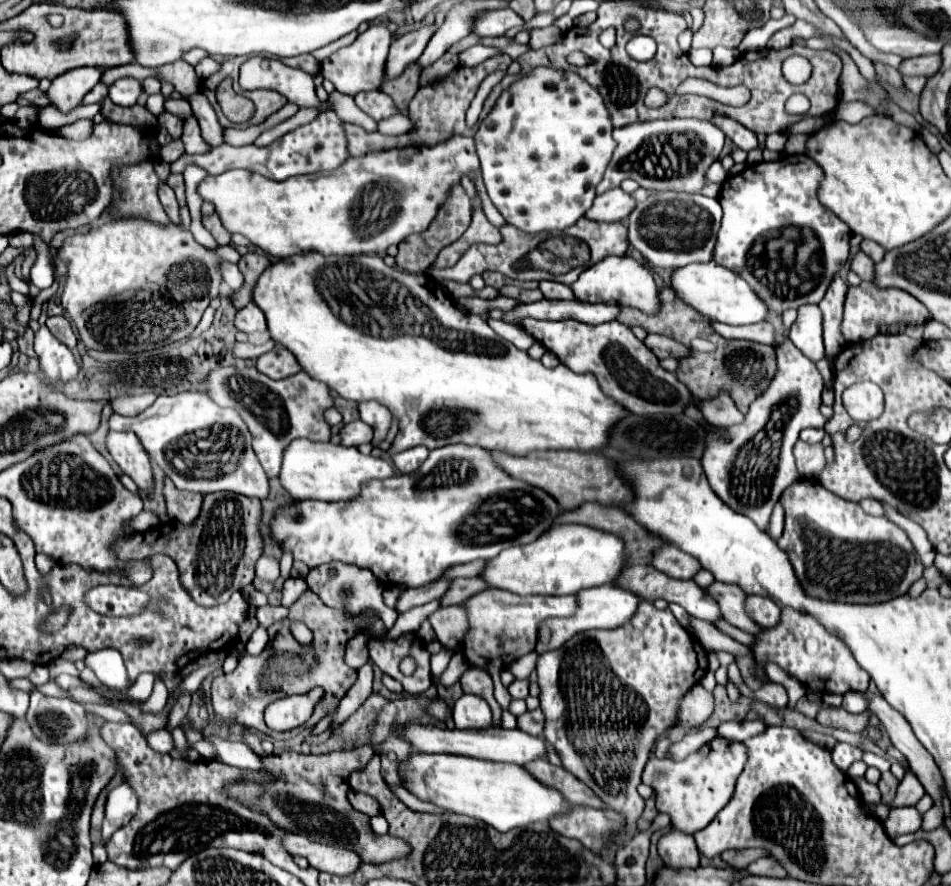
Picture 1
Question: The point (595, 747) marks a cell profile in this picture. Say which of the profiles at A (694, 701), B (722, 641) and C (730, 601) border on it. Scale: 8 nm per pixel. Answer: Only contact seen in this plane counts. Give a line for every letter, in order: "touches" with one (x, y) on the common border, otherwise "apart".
A: touches (679, 706)
B: touches (700, 643)
C: apart

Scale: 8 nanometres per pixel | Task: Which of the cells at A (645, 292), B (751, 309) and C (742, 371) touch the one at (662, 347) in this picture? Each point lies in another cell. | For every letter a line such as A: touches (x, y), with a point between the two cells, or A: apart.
A: apart
B: apart
C: touches (675, 340)

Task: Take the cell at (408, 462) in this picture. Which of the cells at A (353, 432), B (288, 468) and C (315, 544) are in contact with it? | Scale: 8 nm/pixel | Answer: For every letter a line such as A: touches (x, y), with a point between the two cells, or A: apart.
A: apart
B: touches (393, 466)
C: touches (417, 469)

